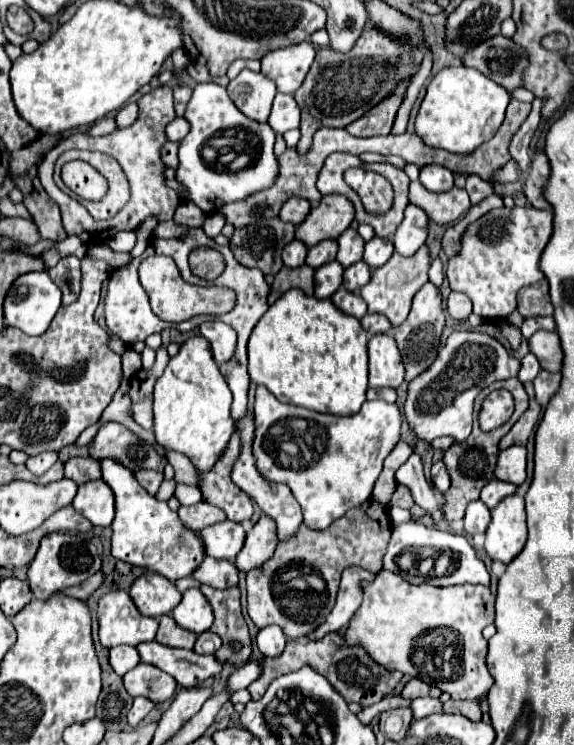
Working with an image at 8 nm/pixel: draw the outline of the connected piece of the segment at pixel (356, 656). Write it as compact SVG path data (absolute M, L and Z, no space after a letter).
M332 631L328 635L324 635L322 639L318 641L306 641L306 639L292 639L288 641L286 649L284 649L284 655L276 657L276 659L268 659L264 657L260 661L260 667L262 667L262 673L260 677L248 685L248 693L252 695L254 701L262 699L262 695L266 693L268 685L284 675L284 673L292 673L292 671L298 671L300 667L312 667L314 671L322 673L334 687L336 691L340 691L344 695L344 699L348 699L348 703L356 701L360 703L362 707L370 707L374 703L378 703L380 699L384 699L402 679L402 673L394 673L386 667L380 667L364 649L362 645L348 645L344 633L338 633L338 631Z

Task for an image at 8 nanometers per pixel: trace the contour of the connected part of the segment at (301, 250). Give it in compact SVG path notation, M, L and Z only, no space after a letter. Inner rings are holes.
M294 239L292 243L288 243L282 251L282 261L286 267L300 267L304 265L308 255L308 247L304 243L300 243L298 239Z

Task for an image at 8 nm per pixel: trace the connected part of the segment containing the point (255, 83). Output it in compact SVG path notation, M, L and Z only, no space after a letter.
M244 69L236 79L228 83L228 95L246 117L264 123L270 115L276 85L262 73L252 73Z

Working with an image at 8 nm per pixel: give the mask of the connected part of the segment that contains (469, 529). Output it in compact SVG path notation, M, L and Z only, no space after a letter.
M472 501L464 515L464 529L468 535L484 533L490 523L490 509L482 501Z

